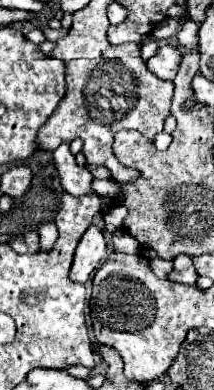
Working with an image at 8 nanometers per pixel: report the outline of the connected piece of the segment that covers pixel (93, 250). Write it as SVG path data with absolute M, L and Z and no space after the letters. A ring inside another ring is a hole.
M91 225L77 245L73 265L69 271L69 279L73 283L87 283L91 273L101 265L103 257L105 257L103 233L101 229Z

